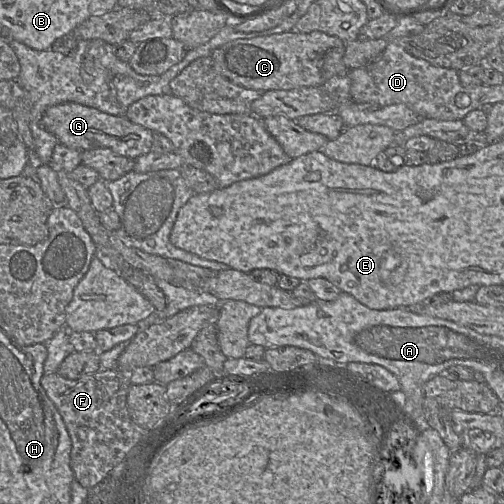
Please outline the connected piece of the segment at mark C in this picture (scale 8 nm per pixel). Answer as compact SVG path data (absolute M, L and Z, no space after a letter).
M284 32L230 41L215 49L210 57L232 83L260 92L322 87L333 76L348 75L344 64L345 45L324 32Z

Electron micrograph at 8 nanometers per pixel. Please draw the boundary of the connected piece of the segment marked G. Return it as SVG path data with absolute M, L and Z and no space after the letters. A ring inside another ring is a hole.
M74 102L48 107L42 115L41 126L53 134L59 143L82 152L108 148L120 156L136 160L153 148L152 131L131 122L126 116L114 116Z

